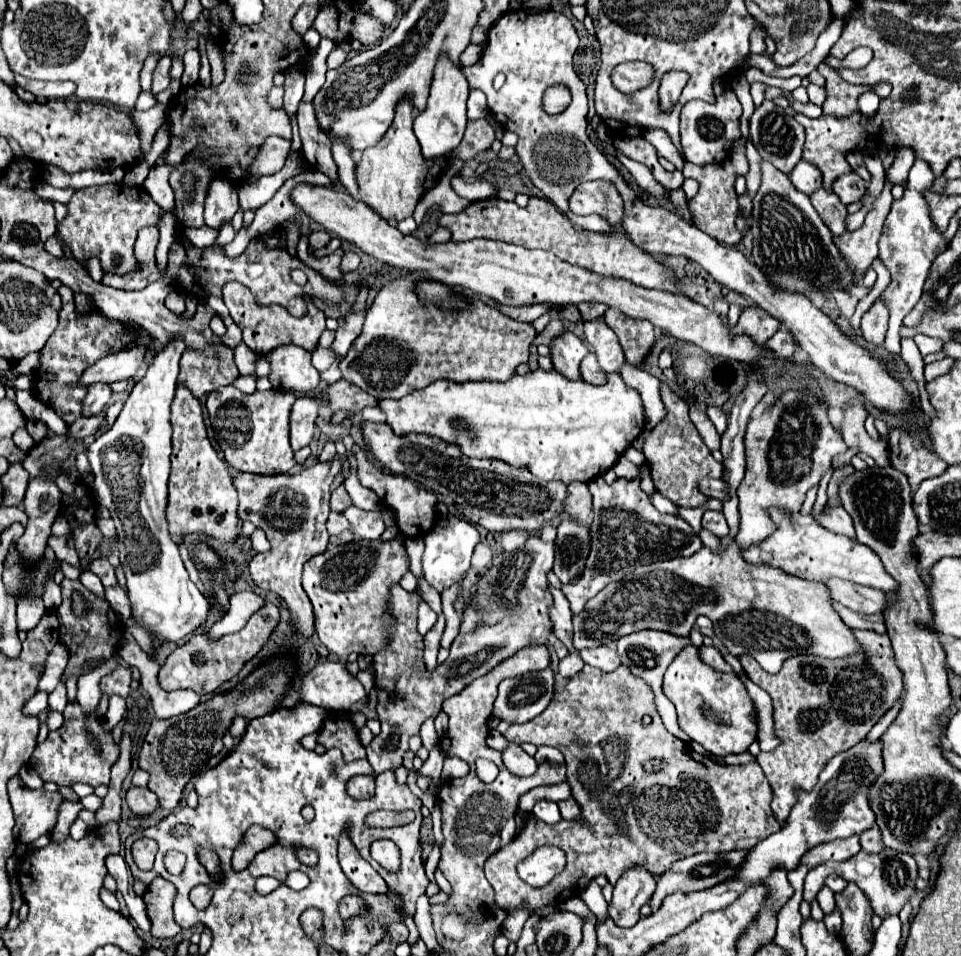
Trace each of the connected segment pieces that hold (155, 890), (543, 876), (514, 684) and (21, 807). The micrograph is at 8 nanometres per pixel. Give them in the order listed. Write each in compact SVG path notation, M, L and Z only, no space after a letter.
M155 878L143 894L151 920L151 934L157 938L173 938L181 932L179 924L173 920L173 898L175 888L163 878Z
M539 846L533 854L517 864L519 878L532 887L548 884L565 868L565 852L557 846Z
M551 668L527 672L519 678L507 678L499 684L493 718L507 720L509 724L523 724L539 716L553 698L553 672Z
M19 776L9 780L9 798L11 798L11 806L15 812L15 828L13 834L19 842L23 844L31 844L33 840L37 840L43 834L49 834L57 822L57 808L63 802L63 796L59 792L47 792L43 788L39 790L31 790L27 788Z

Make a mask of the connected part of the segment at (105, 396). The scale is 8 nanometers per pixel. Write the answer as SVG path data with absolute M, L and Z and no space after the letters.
M93 384L93 386L89 386L89 392L87 392L85 400L83 400L81 414L83 416L99 414L105 408L105 404L109 402L109 398L111 398L109 384Z

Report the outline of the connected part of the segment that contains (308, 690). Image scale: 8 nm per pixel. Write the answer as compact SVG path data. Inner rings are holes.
M341 662L317 664L301 678L299 702L325 710L349 710L365 696L367 692L363 690L361 682L351 676Z

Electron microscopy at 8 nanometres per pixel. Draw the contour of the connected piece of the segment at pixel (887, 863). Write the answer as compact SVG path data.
M883 848L879 854L865 854L863 850L859 854L855 854L853 858L845 860L845 862L825 862L817 868L813 868L807 878L805 878L805 890L803 890L803 900L807 902L813 902L813 898L816 898L819 888L823 886L825 878L835 872L839 874L841 878L845 878L847 882L857 882L857 886L863 890L863 894L869 898L869 904L875 912L873 916L873 928L877 930L883 922L885 916L889 914L899 914L899 910L903 908L903 904L909 900L909 896L915 892L915 880L917 880L917 864L913 860L911 854L905 854L905 852L899 852L899 850L889 850L889 848Z

